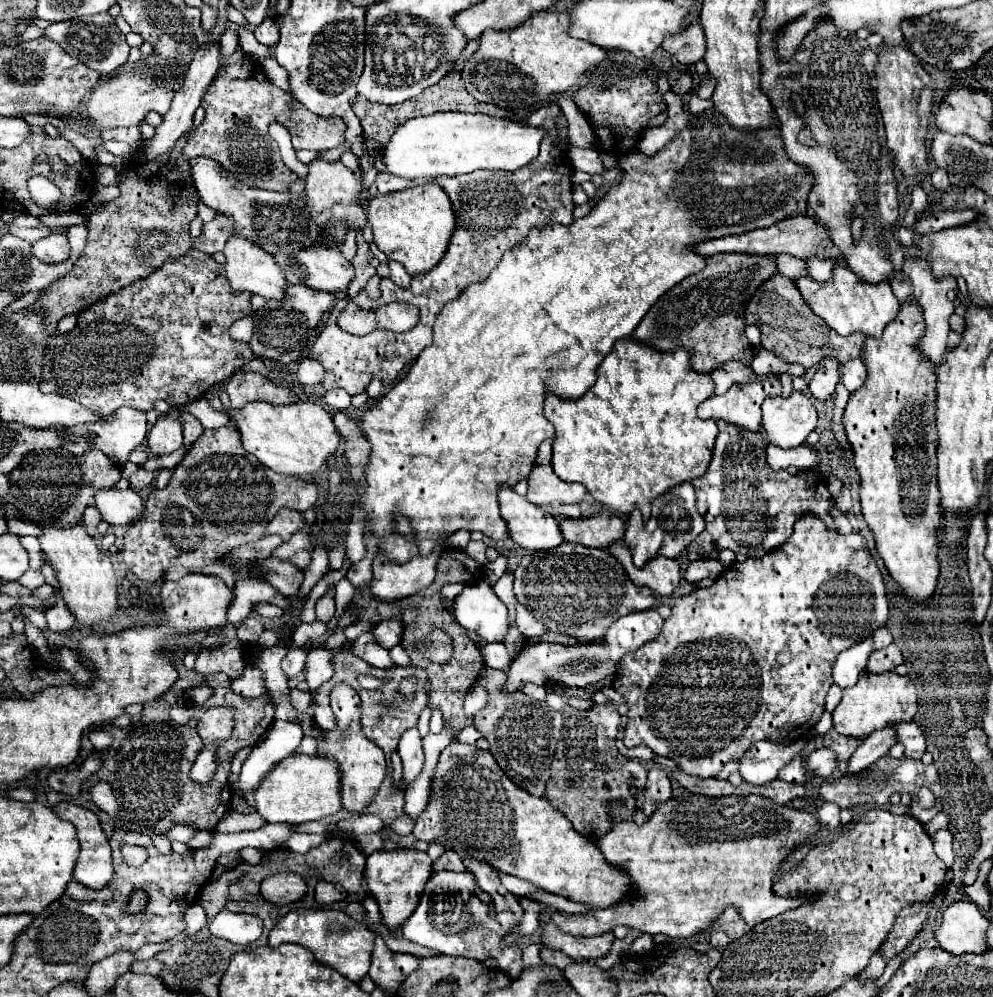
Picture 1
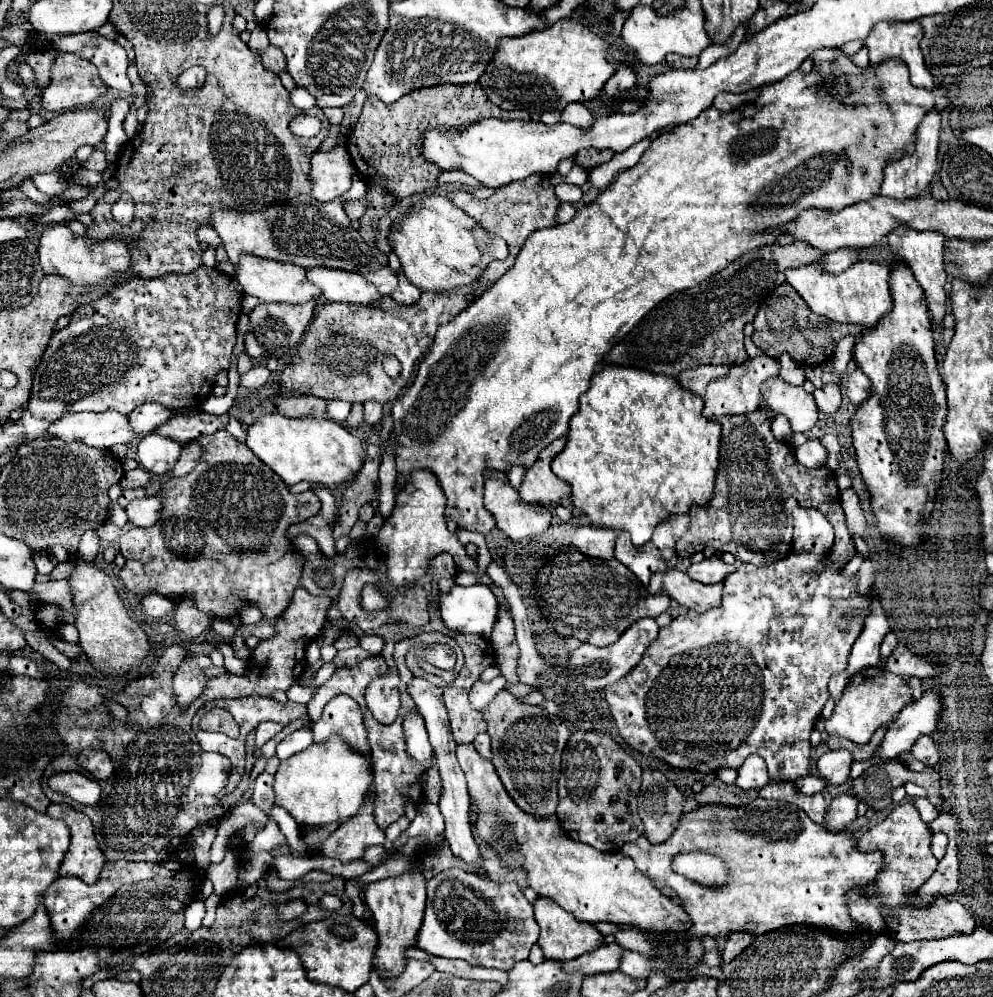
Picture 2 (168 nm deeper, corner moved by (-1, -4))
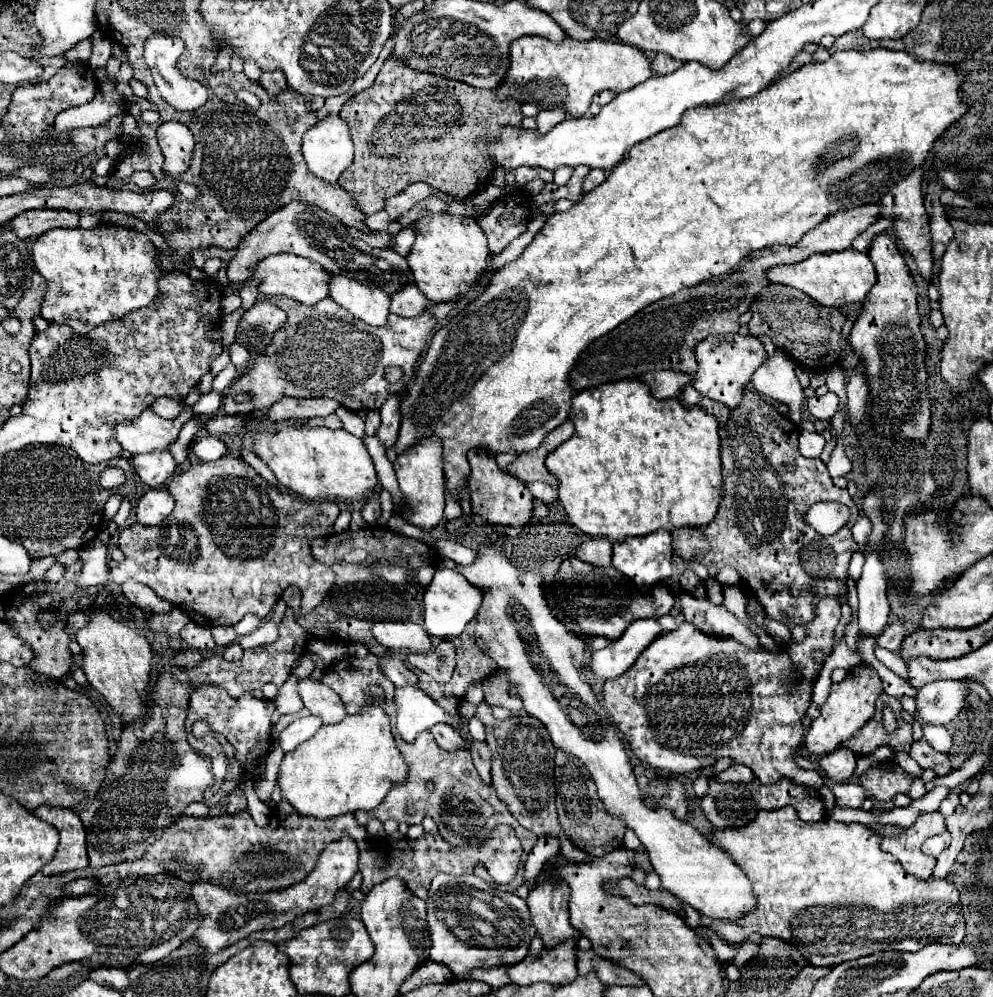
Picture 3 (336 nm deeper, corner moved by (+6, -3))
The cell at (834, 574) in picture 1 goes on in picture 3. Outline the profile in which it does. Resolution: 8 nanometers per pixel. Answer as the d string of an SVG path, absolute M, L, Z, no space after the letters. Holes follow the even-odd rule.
M822 597L816 607L816 619L804 625L806 639L802 643L790 641L784 651L776 655L768 649L750 651L744 649L744 645L736 645L736 641L716 641L716 637L704 637L704 633L698 633L698 629L692 629L692 625L684 621L676 631L662 633L654 645L648 645L628 673L604 683L604 707L612 715L614 725L622 731L624 739L630 743L634 755L652 767L666 769L670 773L688 773L710 767L720 757L732 757L736 763L748 765L764 785L772 785L780 777L788 777L804 787L822 787L822 775L814 769L800 769L794 763L792 753L802 743L804 727L800 719L812 701L812 687L822 669L822 665L812 659L812 651L822 649L824 657L830 655L838 621L838 599ZM642 703L654 703L654 723Z

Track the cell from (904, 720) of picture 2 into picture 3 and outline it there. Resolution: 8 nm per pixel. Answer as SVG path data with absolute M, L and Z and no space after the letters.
M934 681L918 691L918 711L914 719L920 725L948 725L964 707L970 691L964 681Z

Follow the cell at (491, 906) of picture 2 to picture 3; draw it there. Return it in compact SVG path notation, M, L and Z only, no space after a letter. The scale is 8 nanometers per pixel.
M436 875L426 903L432 937L430 959L446 965L458 979L468 977L478 967L500 967L522 961L528 955L532 937L536 937L526 901L516 893L490 887L476 875Z

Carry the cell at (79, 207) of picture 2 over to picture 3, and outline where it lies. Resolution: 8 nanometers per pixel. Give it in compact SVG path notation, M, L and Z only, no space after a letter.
M34 209L32 213L22 213L16 217L16 221L8 223L8 227L12 227L20 239L38 237L50 229L78 227L78 215L56 209Z

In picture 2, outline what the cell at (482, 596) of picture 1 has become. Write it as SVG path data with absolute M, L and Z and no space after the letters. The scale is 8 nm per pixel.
M473 584L473 586L455 586L453 592L441 596L441 618L445 620L449 630L463 632L463 634L479 634L481 638L491 638L493 626L497 622L499 614L499 602L493 596L493 592L483 586L483 584Z

